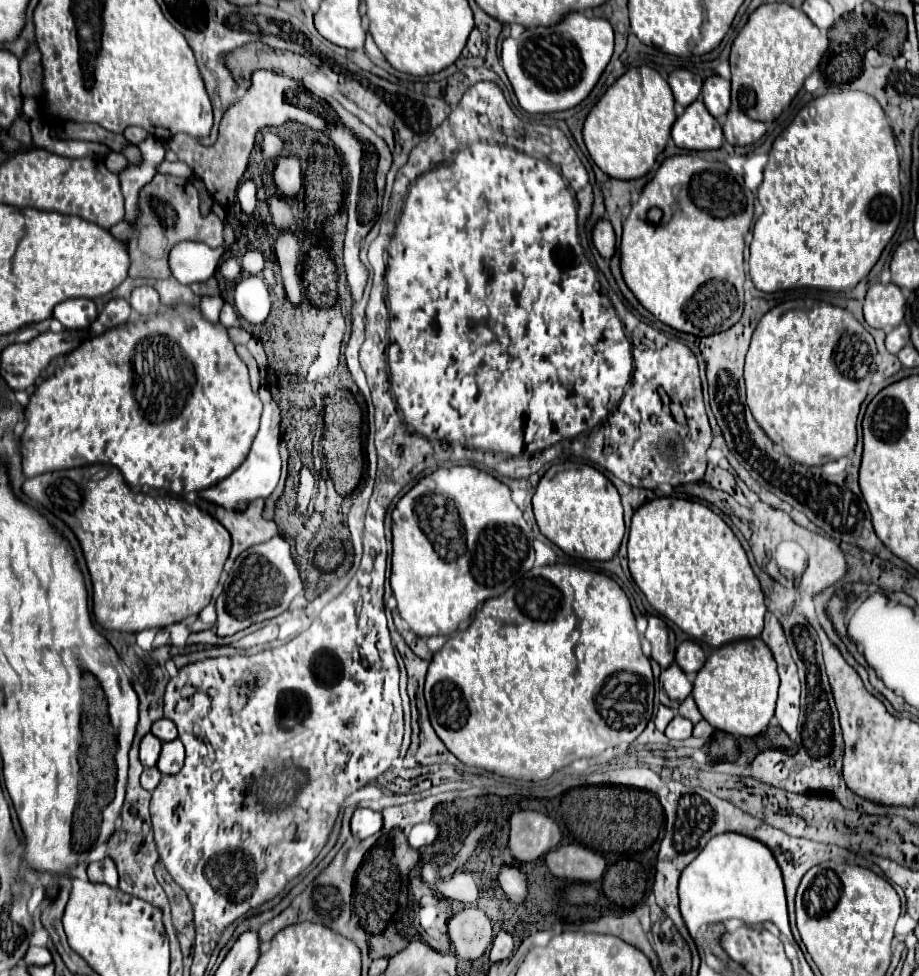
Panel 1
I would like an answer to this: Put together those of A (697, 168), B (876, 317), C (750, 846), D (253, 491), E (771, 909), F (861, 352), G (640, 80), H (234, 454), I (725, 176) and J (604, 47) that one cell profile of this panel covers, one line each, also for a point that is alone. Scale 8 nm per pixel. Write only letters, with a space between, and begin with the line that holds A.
A I
B
C E
D
F
G
H
J

